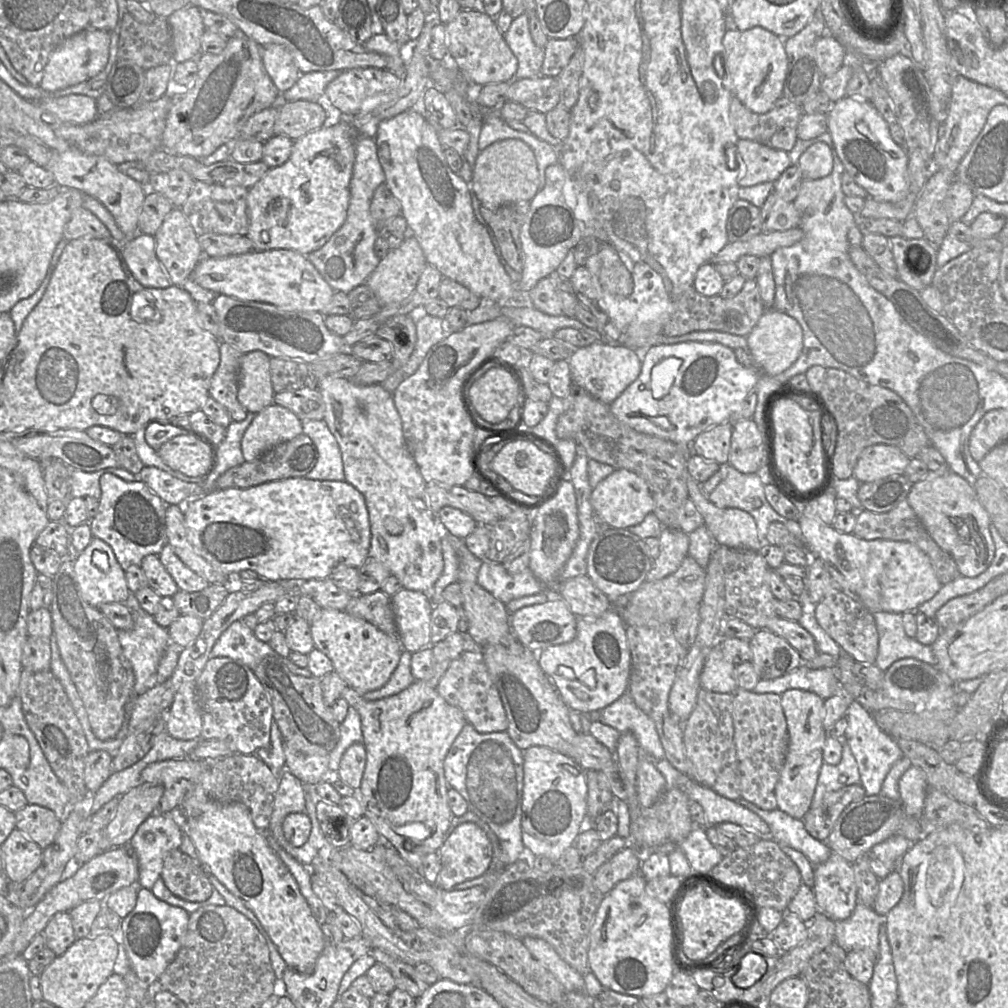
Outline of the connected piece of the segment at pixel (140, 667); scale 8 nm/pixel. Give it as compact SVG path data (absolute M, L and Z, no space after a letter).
M142 608L133 611L134 626L131 630L118 630L119 640L125 657L130 661L135 678L135 692L137 695L157 685L157 670L162 656L171 643L167 628L160 626L154 616Z

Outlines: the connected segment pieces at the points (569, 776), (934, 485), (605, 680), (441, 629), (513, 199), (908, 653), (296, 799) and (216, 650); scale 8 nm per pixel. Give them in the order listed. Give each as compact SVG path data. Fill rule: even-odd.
M532 746L523 751L522 841L534 856L544 856L557 863L563 853L573 846L579 833L589 824L587 816L586 770L574 759L543 746Z
M952 470L929 471L924 479L912 484L906 500L932 539L955 560L961 576L976 577L987 570L995 555L995 545L989 515L979 502L973 485Z
M611 608L596 618L578 618L573 640L533 652L537 652L540 668L570 711L598 712L627 692L631 655L619 610Z
M439 601L433 606L430 622L432 645L443 641L454 632L466 633L467 628L468 620L462 608L456 608L447 601Z
M505 139L492 143L481 150L473 166L473 177L470 184L470 192L478 198L481 206L495 210L507 204L529 202L541 189L539 170L533 150L529 145L519 139Z
M877 612L873 613L879 635L878 654L875 665L885 671L894 662L914 658L936 666L936 659L931 646L909 637L903 627L903 613Z
M284 771L279 777L279 787L275 794L269 830L277 843L285 842L282 824L291 813L305 813L306 800L304 785L293 774Z
M241 620L233 622L218 638L211 654L213 657L229 657L240 661L252 671L266 657L274 658L285 665L290 672L302 677L313 677L307 668L299 668L289 659L276 653L268 643L257 639L252 630L246 627Z

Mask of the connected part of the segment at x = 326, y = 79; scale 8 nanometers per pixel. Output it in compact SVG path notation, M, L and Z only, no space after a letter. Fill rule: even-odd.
M315 71L300 73L292 88L281 94L284 101L308 100L318 102L324 96L327 85L334 80L341 71Z

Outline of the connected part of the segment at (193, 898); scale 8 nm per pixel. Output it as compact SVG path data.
M179 849L165 855L160 879L172 894L189 902L203 902L214 890L199 861Z

